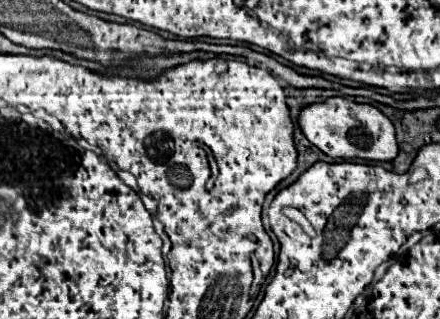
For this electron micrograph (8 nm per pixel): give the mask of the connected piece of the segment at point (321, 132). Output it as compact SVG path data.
M332 97L324 103L314 103L302 109L300 127L306 139L332 159L394 161L398 155L398 143L392 121L372 105L360 105L350 99Z

